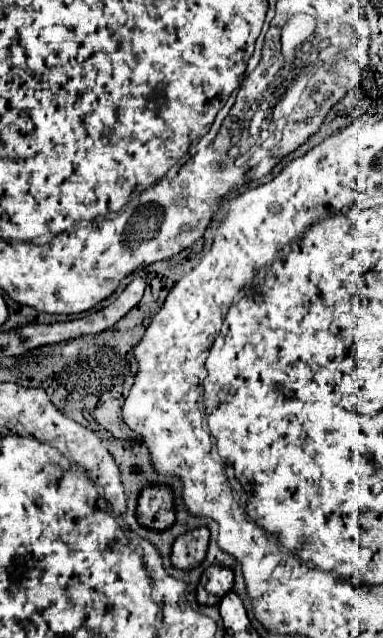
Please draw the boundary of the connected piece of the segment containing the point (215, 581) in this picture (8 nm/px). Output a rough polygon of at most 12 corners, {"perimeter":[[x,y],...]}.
{"perimeter":[[211,566],[197,586],[197,602],[215,606],[233,588],[229,568]]}

